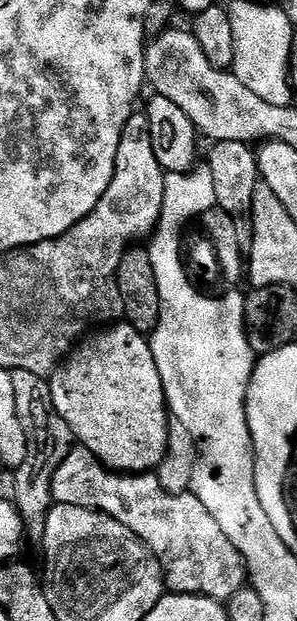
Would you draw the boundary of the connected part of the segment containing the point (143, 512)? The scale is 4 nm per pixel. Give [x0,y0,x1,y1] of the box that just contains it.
[52,447,245,602]

